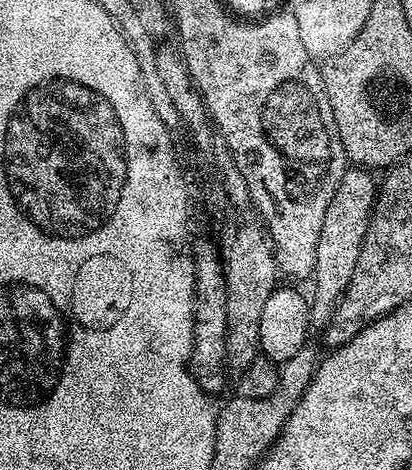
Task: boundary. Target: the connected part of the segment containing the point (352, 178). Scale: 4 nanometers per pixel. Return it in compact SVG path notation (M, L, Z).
M349 167L342 175L342 183L338 183L338 191L334 191L334 199L330 199L330 207L326 207L326 219L322 219L322 231L316 244L316 266L311 280L316 286L310 292L310 317L313 322L326 323L332 318L336 304L344 298L346 287L350 283L350 275L354 275L354 266L358 263L358 251L362 251L362 239L366 239L366 227L370 223L372 208L376 202L378 181L369 170L363 167Z

